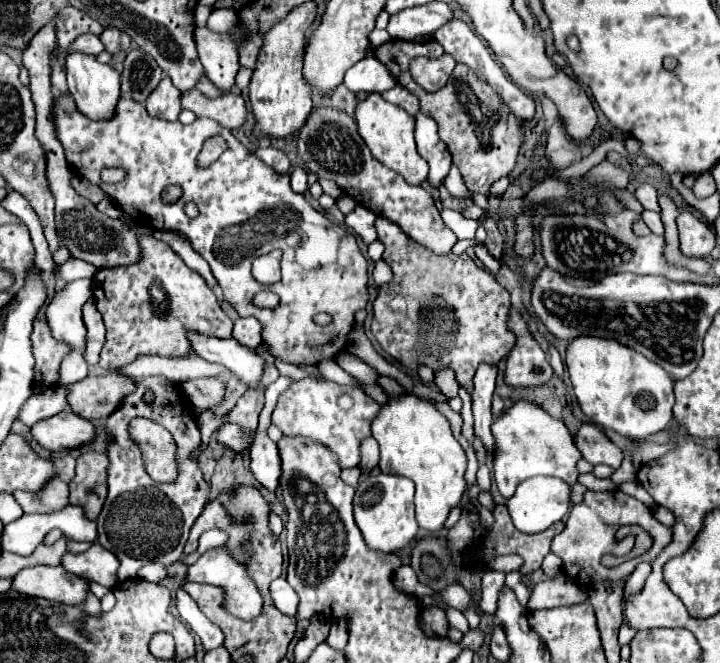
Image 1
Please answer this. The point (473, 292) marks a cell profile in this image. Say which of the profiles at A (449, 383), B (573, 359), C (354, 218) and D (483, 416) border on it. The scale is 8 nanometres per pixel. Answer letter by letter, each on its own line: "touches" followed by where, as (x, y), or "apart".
A: touches (453, 372)
B: apart
C: touches (375, 227)
D: touches (476, 370)

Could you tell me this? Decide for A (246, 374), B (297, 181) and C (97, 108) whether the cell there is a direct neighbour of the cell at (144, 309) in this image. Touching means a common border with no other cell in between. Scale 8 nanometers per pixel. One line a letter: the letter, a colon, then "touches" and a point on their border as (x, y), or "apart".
A: touches (203, 334)
B: apart
C: apart

